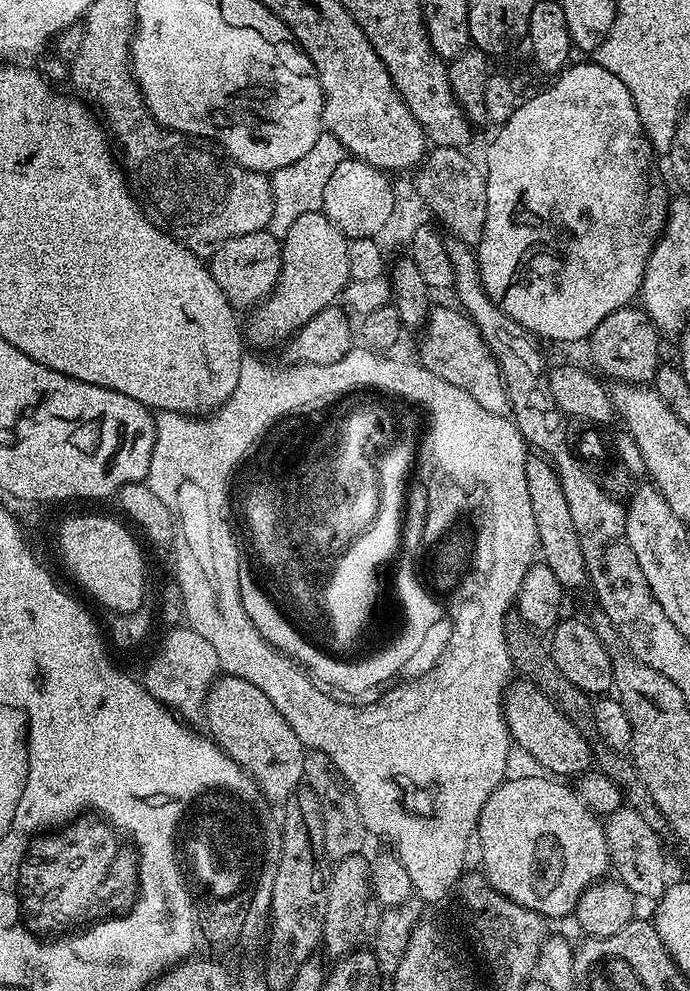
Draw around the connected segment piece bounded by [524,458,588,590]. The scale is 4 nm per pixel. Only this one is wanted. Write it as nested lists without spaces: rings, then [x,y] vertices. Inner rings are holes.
[[[544,458],[529,459],[524,469],[526,490],[530,494],[530,506],[534,509],[534,526],[538,530],[538,552],[542,563],[554,570],[554,578],[558,578],[565,590],[585,587],[588,584],[588,571],[582,558],[582,542],[578,542],[578,533],[574,531],[570,506],[566,506],[566,494],[562,494],[560,479],[551,463]]]

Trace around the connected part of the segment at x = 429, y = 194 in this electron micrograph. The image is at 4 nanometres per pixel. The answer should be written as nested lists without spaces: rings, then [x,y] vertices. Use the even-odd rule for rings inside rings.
[[[433,147],[424,163],[415,169],[416,192],[420,200],[449,228],[457,240],[470,245],[480,243],[486,226],[486,172],[459,148]]]

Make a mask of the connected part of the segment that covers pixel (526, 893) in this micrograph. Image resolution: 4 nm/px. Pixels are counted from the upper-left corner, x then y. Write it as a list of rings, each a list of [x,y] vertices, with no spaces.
[[[547,775],[520,776],[517,780],[505,779],[486,798],[480,821],[476,824],[475,839],[480,840],[480,860],[484,863],[482,874],[506,898],[526,906],[549,921],[559,916],[571,917],[576,904],[591,884],[596,883],[610,868],[608,835],[604,833],[601,817],[586,806],[575,787],[566,785]]]

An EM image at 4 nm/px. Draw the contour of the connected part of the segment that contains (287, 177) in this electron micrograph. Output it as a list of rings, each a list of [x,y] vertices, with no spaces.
[[[323,132],[318,141],[311,146],[308,154],[298,158],[297,162],[280,167],[279,170],[271,173],[274,210],[271,211],[271,220],[266,230],[282,240],[293,226],[295,219],[302,218],[304,214],[321,211],[323,191],[326,188],[327,179],[334,174],[335,167],[347,159],[347,156],[347,152],[338,142],[338,138],[334,138],[332,133]]]

